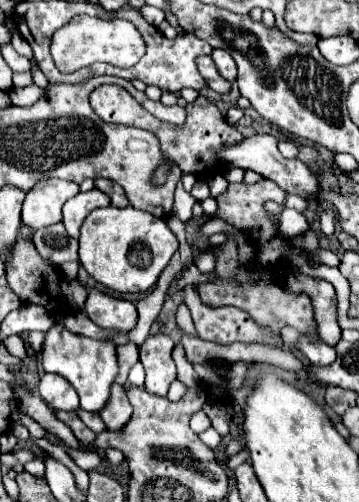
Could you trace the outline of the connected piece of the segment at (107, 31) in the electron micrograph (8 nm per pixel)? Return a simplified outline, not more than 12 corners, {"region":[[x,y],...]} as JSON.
{"region":[[74,16],[52,38],[60,72],[132,68],[144,40],[122,18]]}

